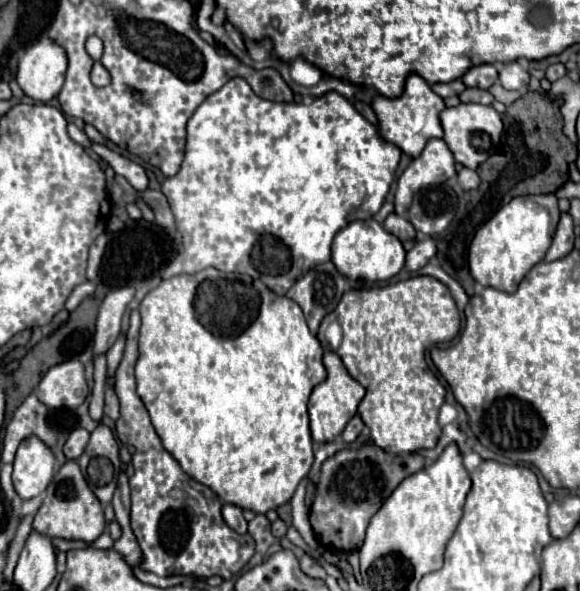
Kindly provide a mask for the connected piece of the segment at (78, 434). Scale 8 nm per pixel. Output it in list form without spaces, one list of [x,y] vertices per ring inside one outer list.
[[[77,427],[72,430],[63,445],[63,453],[67,459],[79,459],[81,453],[85,451],[85,445],[89,441],[89,431],[81,427]]]

